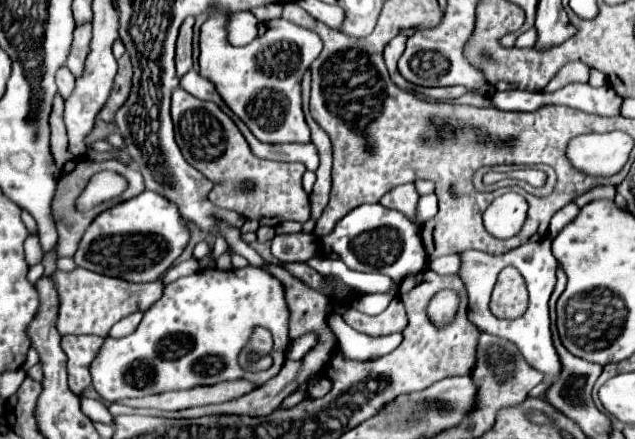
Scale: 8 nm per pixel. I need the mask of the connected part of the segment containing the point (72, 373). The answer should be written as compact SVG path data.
M65 335L61 339L61 349L67 355L67 373L69 389L75 395L81 395L87 385L91 385L89 367L97 357L97 351L103 345L103 337L97 335Z

